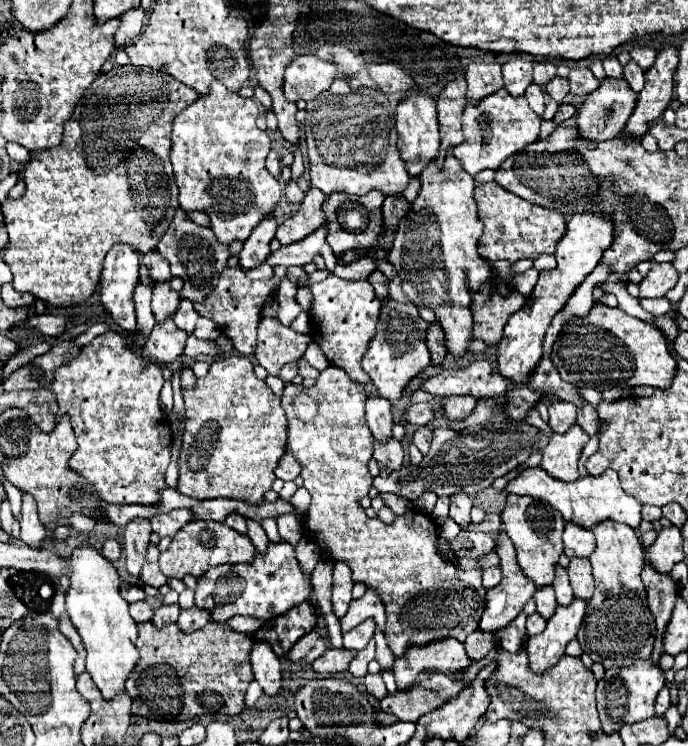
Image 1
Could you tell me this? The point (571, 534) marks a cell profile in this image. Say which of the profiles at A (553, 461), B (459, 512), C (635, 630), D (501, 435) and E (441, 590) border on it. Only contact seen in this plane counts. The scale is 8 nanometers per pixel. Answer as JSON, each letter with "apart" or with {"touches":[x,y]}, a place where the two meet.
{"A":"apart","B":"apart","C":{"touches":[595,543]},"D":"apart","E":"apart"}

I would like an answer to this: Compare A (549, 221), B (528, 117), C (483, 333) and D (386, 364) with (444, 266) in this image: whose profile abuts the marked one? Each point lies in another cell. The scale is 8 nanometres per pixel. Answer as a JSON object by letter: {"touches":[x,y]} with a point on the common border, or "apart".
{"A":{"touches":[483,227]},"B":{"touches":[461,164]},"C":{"touches":[471,307]},"D":{"touches":[418,312]}}

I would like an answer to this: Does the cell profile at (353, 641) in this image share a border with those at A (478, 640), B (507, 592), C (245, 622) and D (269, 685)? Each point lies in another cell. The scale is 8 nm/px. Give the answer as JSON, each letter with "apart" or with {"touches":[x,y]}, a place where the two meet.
{"A":"apart","B":"apart","C":"apart","D":"apart"}

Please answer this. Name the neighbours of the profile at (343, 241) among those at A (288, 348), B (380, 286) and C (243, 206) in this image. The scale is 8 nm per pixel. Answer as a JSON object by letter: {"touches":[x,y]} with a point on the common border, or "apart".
{"A":"apart","B":"apart","C":"apart"}

